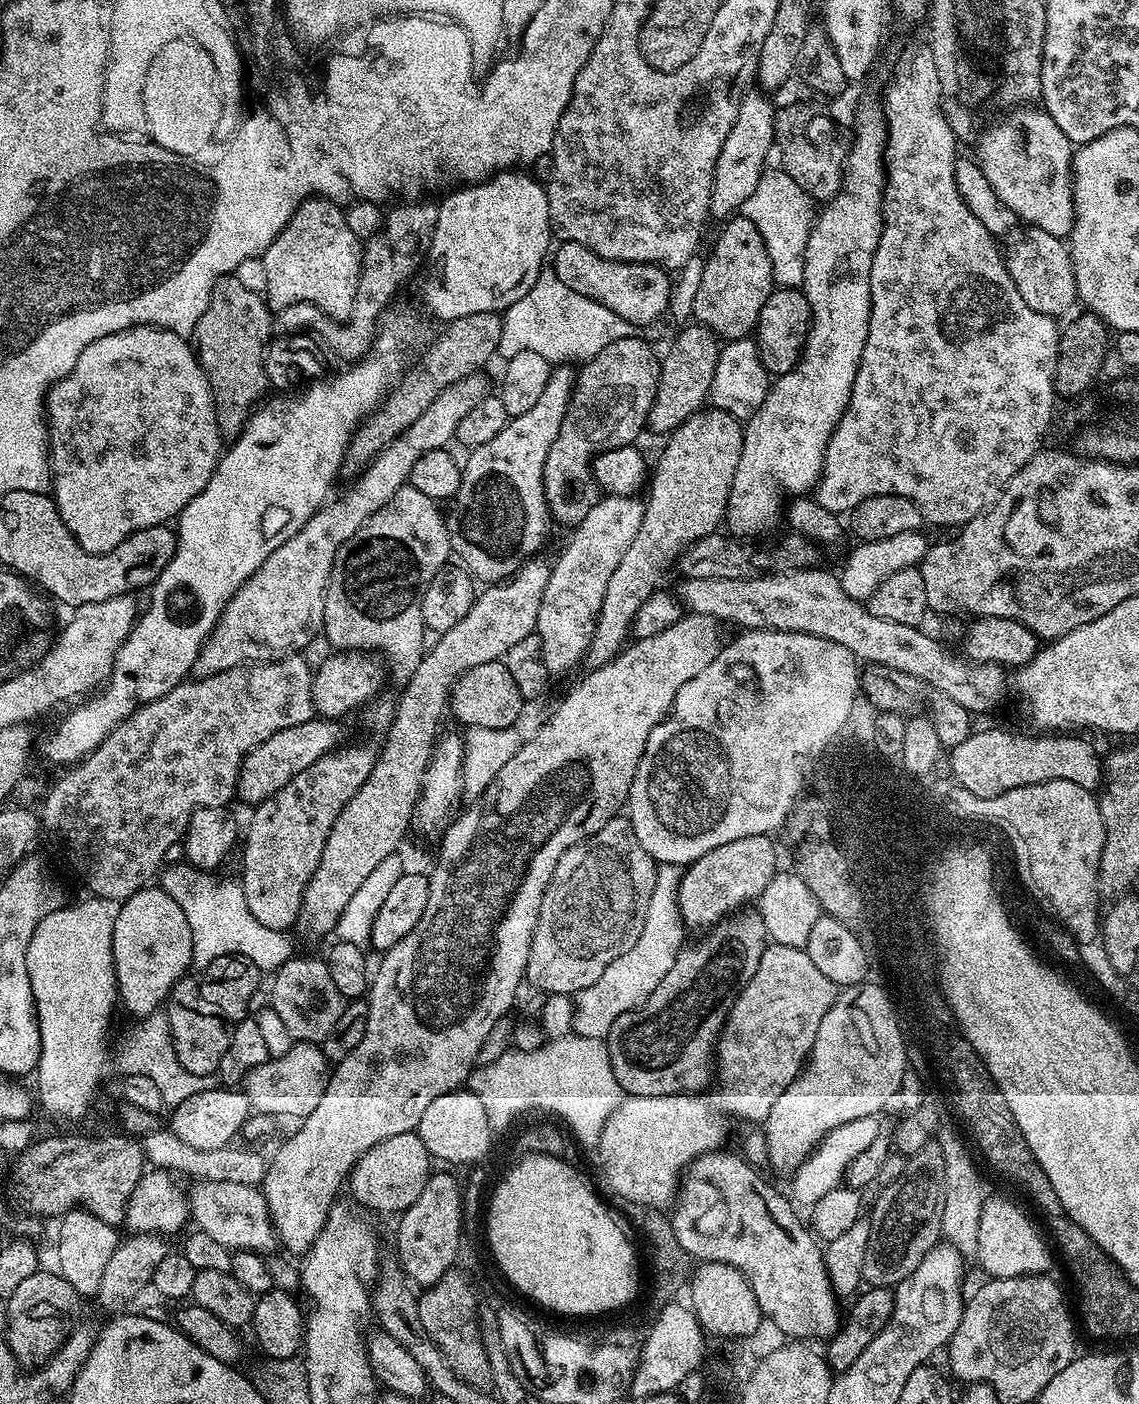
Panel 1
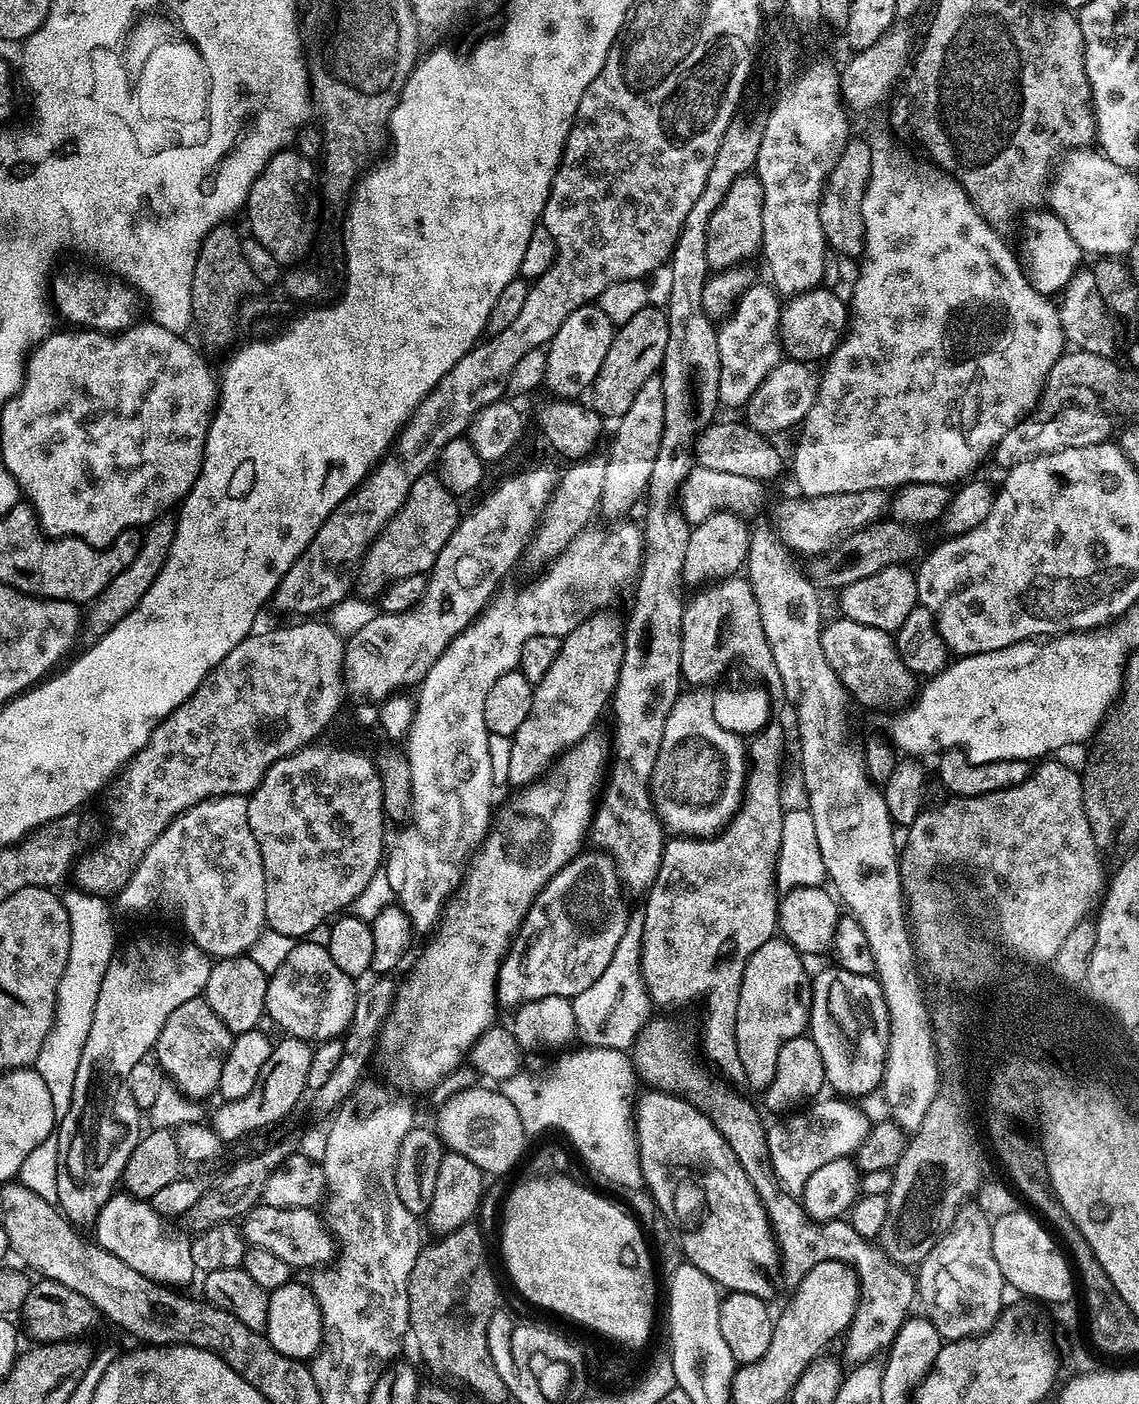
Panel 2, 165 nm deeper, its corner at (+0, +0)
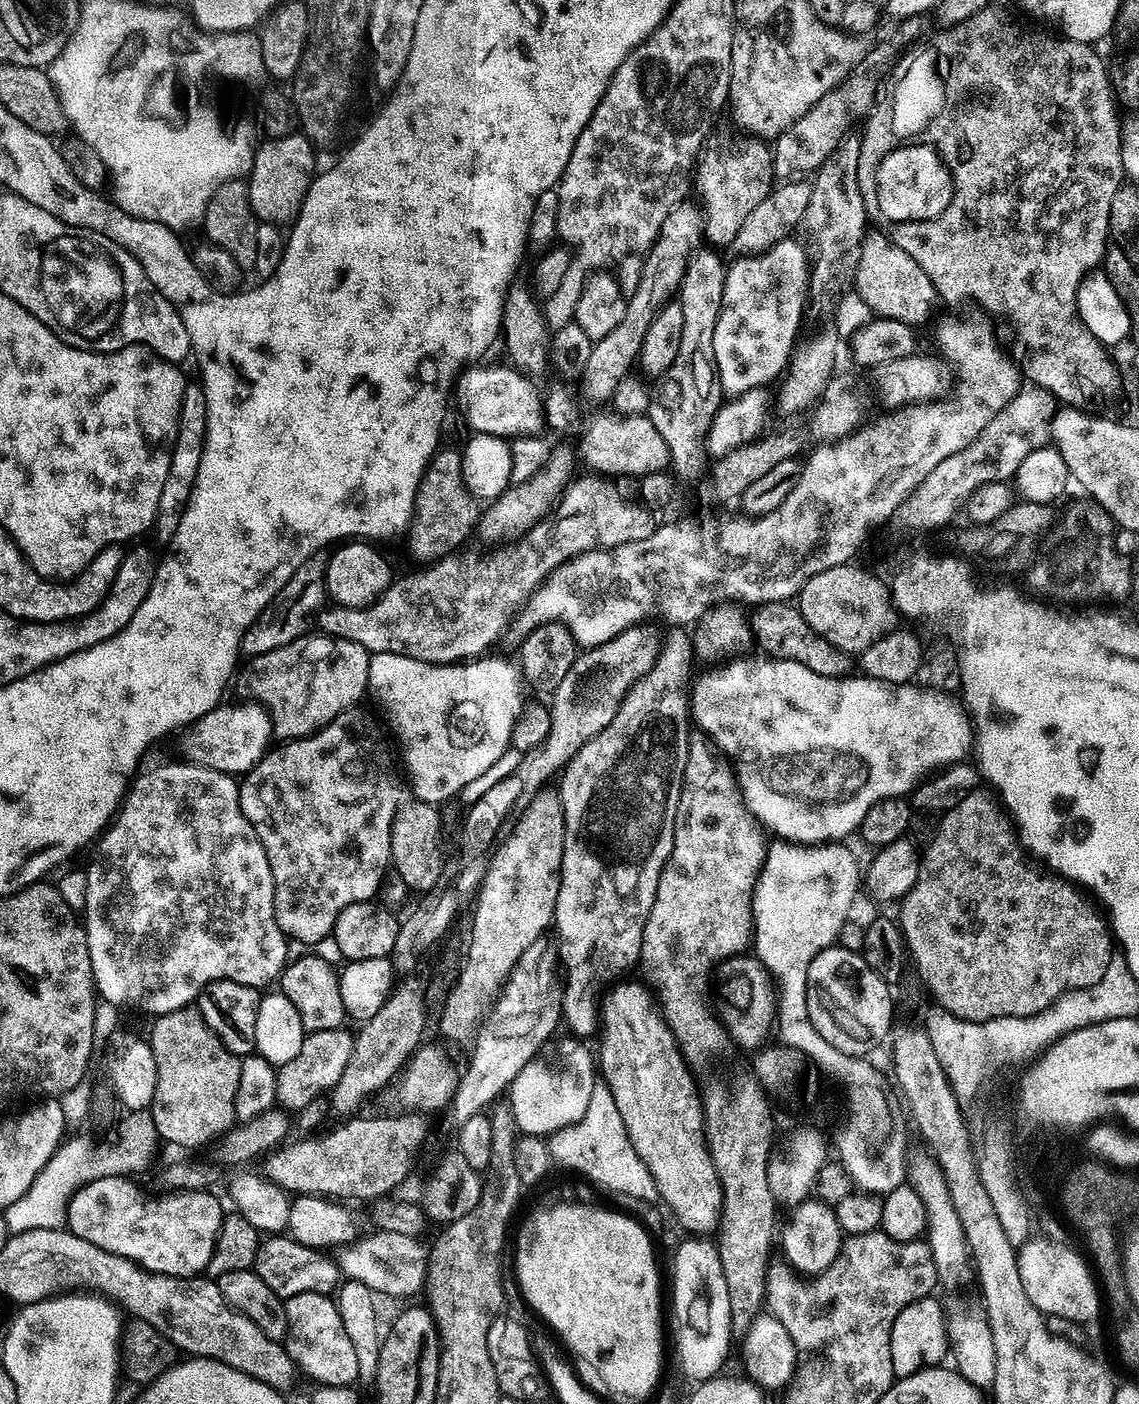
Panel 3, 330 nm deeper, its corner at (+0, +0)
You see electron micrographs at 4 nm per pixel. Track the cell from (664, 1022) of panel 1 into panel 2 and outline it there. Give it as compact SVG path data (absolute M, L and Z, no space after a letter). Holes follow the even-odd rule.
M649 1019L630 1049L635 1075L653 1080L657 1089L689 1100L712 1120L730 1150L734 1150L734 1158L738 1158L742 1170L746 1170L746 1178L750 1178L768 1215L776 1248L780 1251L782 1280L796 1286L807 1272L827 1260L839 1260L841 1264L856 1269L856 1277L860 1283L860 1305L852 1325L842 1337L843 1359L848 1359L852 1366L864 1366L875 1361L872 1359L879 1352L880 1355L884 1354L891 1348L898 1330L913 1311L912 1303L915 1305L918 1300L917 1277L905 1265L894 1263L884 1253L883 1247L858 1234L858 1230L854 1230L847 1219L823 1222L810 1219L803 1203L779 1184L774 1166L771 1165L766 1124L760 1121L751 1104L740 1096L726 1092L696 1065L696 1060L692 1057L692 1044L684 1037L684 1032L678 1025L671 1024L668 1020L656 1019Z

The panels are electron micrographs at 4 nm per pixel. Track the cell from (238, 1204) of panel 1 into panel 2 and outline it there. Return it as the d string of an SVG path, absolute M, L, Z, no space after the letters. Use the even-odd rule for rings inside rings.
M265 1204L257 1205L254 1215L245 1221L243 1234L245 1241L255 1248L269 1250L286 1262L293 1270L300 1268L322 1268L335 1261L338 1245L334 1235L327 1228L325 1219L311 1208L280 1208Z

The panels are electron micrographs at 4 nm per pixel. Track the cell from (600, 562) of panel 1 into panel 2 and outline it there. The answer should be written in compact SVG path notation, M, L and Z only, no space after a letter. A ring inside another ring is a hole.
M653 378L644 383L630 410L620 417L615 428L612 449L606 453L606 486L600 499L604 506L632 504L644 491L649 491L651 472L654 470L654 462L659 458L663 436L663 386L659 379Z

